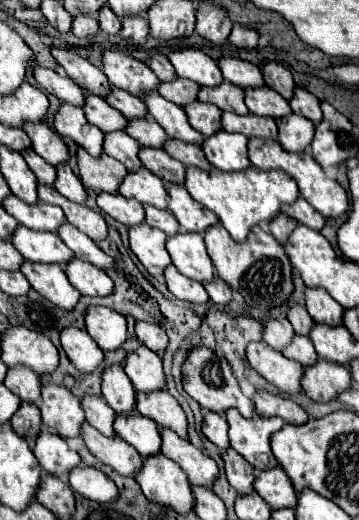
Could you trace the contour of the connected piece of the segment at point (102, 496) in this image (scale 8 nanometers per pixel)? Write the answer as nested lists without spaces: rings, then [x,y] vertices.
[[[77,466],[69,474],[69,484],[75,492],[95,502],[107,504],[117,500],[117,486],[115,482],[101,470],[91,466]]]

